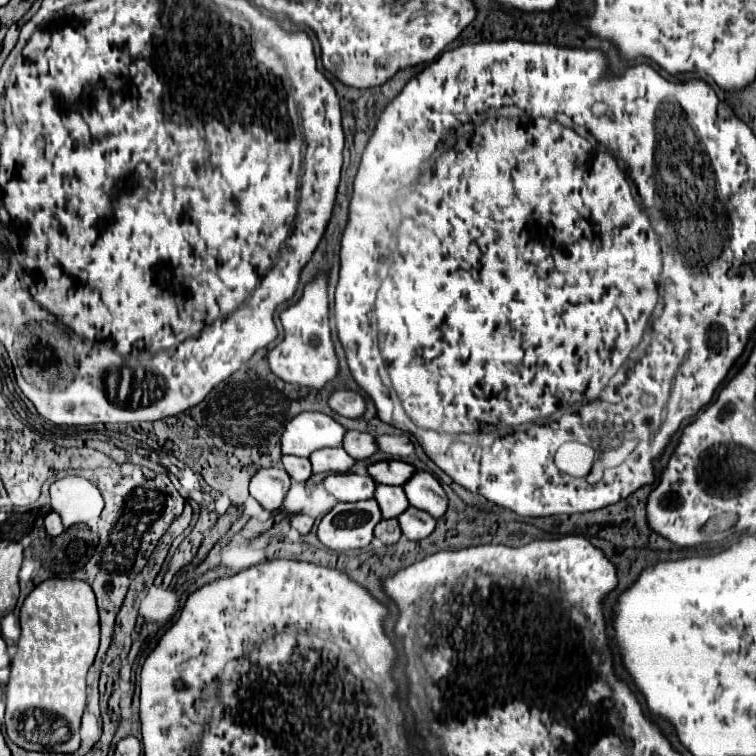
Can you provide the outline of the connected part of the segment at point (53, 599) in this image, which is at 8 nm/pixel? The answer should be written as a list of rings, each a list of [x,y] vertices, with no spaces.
[[[49,578],[35,586],[21,606],[21,638],[7,684],[5,732],[25,750],[73,754],[79,748],[81,714],[87,704],[85,678],[99,650],[95,594],[87,582],[81,582],[75,578]]]

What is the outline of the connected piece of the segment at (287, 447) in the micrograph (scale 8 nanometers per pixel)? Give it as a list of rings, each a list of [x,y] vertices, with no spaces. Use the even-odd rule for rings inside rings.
[[[301,412],[285,428],[281,446],[283,454],[311,456],[319,448],[343,444],[347,428],[323,412]]]

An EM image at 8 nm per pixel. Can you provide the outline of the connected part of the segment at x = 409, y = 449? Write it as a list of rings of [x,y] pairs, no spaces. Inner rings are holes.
[[[403,434],[403,436],[379,436],[379,450],[395,456],[395,458],[407,458],[415,452],[411,440]]]

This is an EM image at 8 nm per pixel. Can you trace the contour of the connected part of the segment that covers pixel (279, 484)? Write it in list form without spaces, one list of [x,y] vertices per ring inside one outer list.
[[[263,468],[251,478],[249,492],[265,510],[279,510],[289,486],[291,478],[283,468]]]

